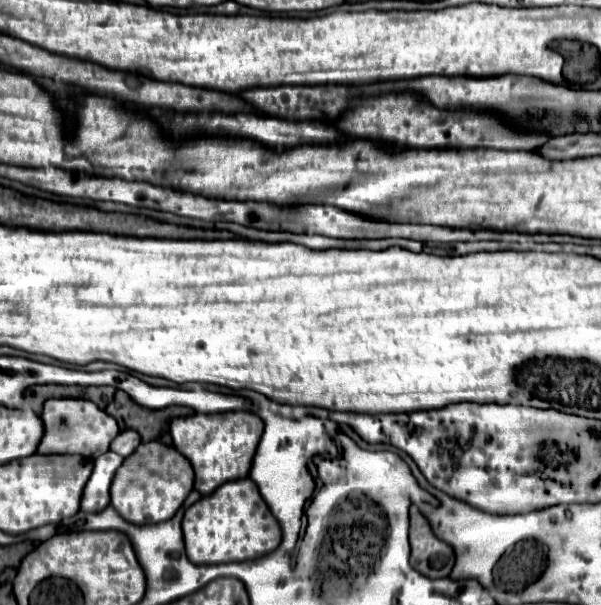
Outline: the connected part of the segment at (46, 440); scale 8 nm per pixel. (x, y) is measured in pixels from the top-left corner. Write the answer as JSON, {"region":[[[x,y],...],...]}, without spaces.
{"region":[[[48,399],[42,411],[44,437],[38,445],[40,455],[82,455],[86,459],[98,459],[110,447],[110,441],[118,435],[118,423],[114,417],[98,409],[86,399]]]}

